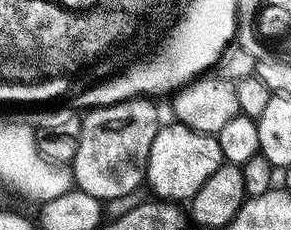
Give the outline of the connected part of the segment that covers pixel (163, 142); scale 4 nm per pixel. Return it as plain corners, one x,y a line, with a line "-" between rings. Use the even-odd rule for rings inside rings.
170,121
170,124
159,126
156,141
146,162
145,182
155,191
162,201
190,201
194,194
207,181
208,177
220,169
224,160
220,153
217,138
199,131
188,129
183,123

